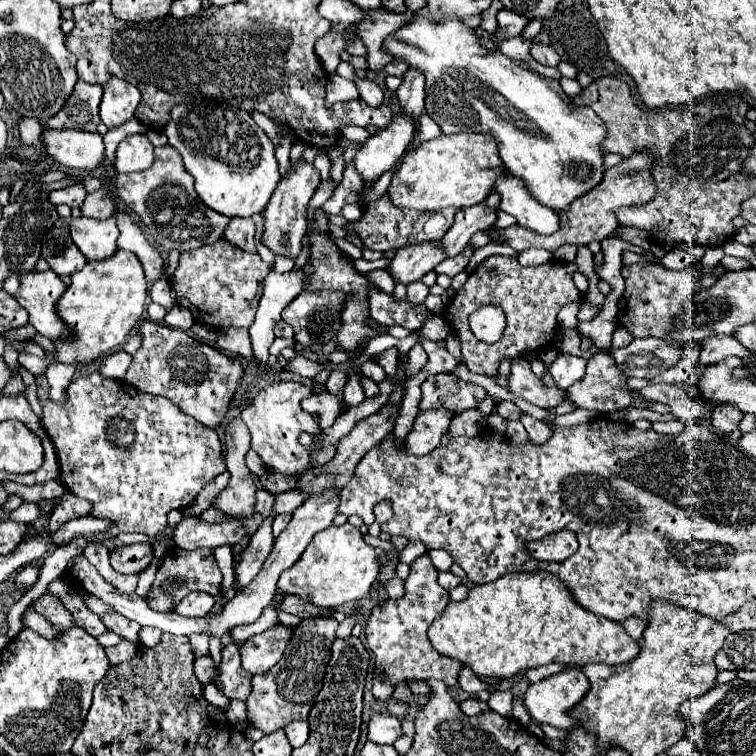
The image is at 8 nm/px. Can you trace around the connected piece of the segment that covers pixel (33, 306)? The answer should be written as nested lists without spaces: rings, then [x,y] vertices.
[[[30,270],[26,274],[18,274],[20,288],[14,298],[20,306],[30,314],[30,324],[46,338],[54,340],[56,336],[64,336],[64,324],[56,316],[54,304],[64,294],[66,284],[58,278],[54,270]]]

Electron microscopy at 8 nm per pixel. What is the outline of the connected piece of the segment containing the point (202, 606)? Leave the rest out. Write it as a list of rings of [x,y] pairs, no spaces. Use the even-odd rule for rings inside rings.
[[[190,592],[180,604],[176,604],[174,612],[180,616],[206,616],[214,606],[214,596],[206,592]]]

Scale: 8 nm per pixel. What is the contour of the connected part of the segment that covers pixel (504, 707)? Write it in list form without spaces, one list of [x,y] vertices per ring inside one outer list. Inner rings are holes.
[[[492,692],[488,704],[490,704],[490,710],[498,712],[500,716],[512,718],[512,694],[510,692]]]

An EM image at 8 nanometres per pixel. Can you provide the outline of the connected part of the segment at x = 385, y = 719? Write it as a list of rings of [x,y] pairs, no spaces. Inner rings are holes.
[[[374,714],[368,722],[368,740],[374,744],[394,744],[398,738],[402,736],[402,728],[400,728],[400,720],[392,720],[392,716],[388,714]]]

